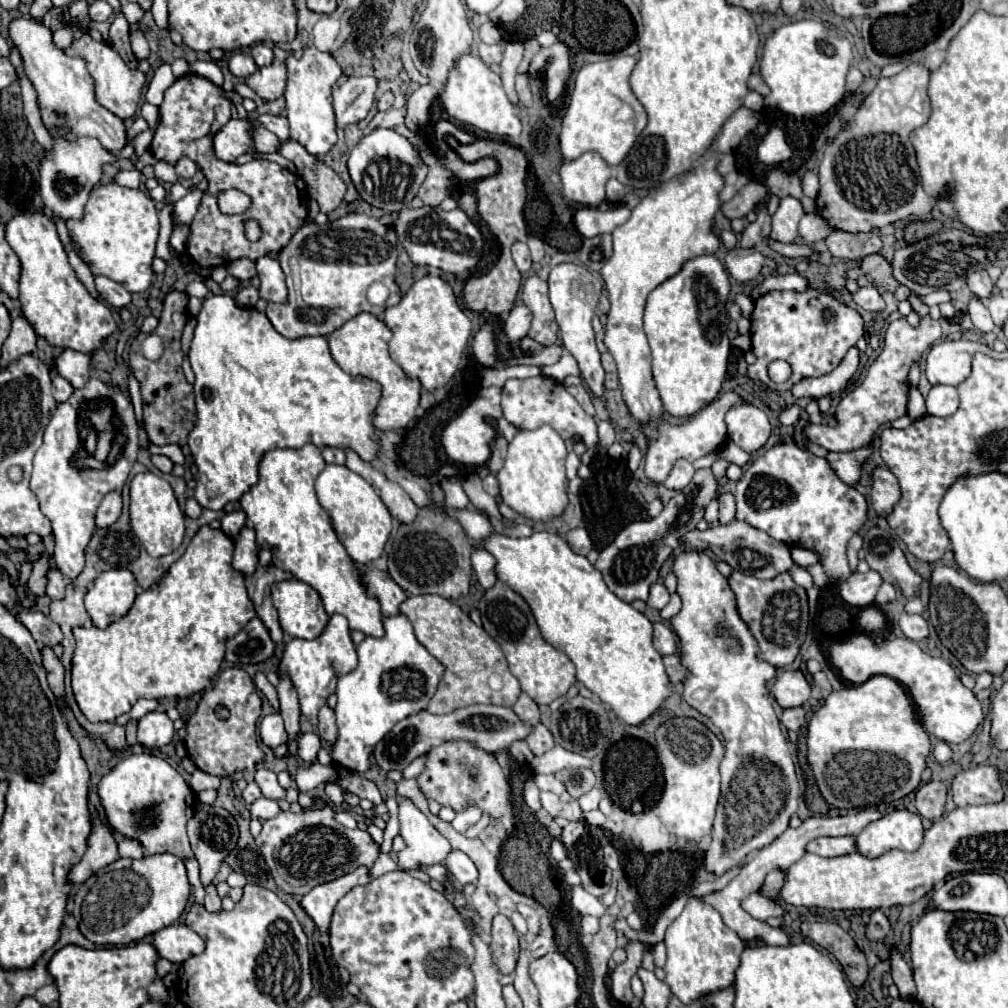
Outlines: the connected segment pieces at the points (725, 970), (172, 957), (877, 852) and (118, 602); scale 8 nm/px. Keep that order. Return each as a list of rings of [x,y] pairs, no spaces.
[[[692,897],[684,911],[670,923],[666,929],[666,983],[670,985],[674,997],[690,1005],[696,999],[728,989],[734,983],[734,973],[740,967],[740,953],[744,951],[744,941],[722,923],[720,913],[702,903],[698,897]]]
[[[174,923],[160,929],[154,935],[154,947],[160,953],[160,957],[176,963],[202,953],[204,941],[196,931],[188,929],[184,923]]]
[[[894,811],[882,819],[868,823],[856,837],[856,849],[866,857],[880,857],[886,851],[916,851],[922,841],[920,815],[904,811]]]
[[[110,569],[98,575],[86,593],[84,605],[92,623],[100,629],[120,619],[132,607],[136,597],[136,577],[128,569]]]

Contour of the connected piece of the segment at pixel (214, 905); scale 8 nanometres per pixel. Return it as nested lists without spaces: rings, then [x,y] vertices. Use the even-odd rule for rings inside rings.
[[[208,885],[208,887],[206,887],[206,903],[204,903],[204,907],[206,907],[206,911],[210,911],[210,913],[222,911],[222,907],[220,907],[220,897],[216,895],[216,887],[214,887],[214,885]]]

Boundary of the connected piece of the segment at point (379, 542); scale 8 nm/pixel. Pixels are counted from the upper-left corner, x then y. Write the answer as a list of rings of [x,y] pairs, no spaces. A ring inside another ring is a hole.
[[[326,465],[326,469],[316,479],[316,495],[320,505],[328,509],[334,531],[338,533],[338,539],[346,547],[348,555],[362,565],[376,561],[390,537],[392,517],[372,485],[344,465]]]

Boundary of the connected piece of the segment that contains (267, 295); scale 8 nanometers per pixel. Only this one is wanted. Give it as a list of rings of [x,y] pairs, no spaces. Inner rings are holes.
[[[260,257],[256,261],[258,277],[260,277],[260,297],[266,301],[284,303],[286,301],[286,285],[284,285],[284,273],[276,259],[272,257]]]

